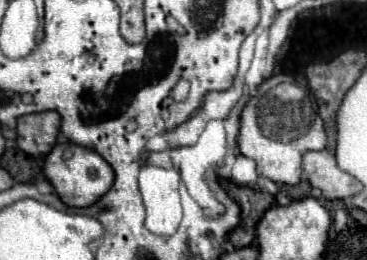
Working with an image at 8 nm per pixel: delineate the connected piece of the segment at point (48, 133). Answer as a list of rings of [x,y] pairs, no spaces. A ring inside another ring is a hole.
[[[37,112],[17,118],[17,146],[31,156],[47,154],[57,140],[59,124],[57,112]]]

